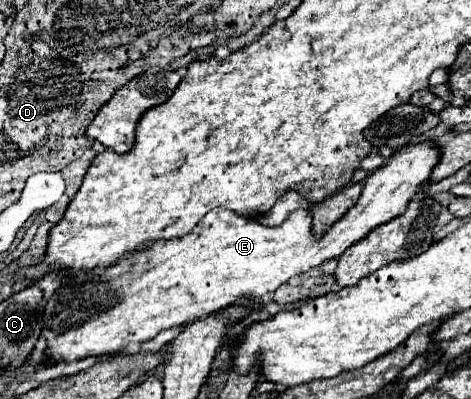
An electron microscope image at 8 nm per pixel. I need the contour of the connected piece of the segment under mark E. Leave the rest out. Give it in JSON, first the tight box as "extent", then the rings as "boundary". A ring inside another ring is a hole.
{"extent":[42,141,440,365],"boundary":[[[428,141],[398,149],[384,167],[376,169],[376,173],[372,173],[366,179],[358,203],[320,239],[314,239],[310,233],[312,213],[306,209],[294,211],[278,227],[264,227],[254,219],[246,219],[228,209],[216,207],[200,219],[200,223],[194,227],[192,233],[178,239],[152,243],[148,251],[140,253],[136,263],[132,263],[132,271],[128,271],[128,263],[124,261],[108,269],[92,269],[74,275],[56,289],[56,293],[46,303],[42,315],[44,319],[42,335],[46,337],[48,343],[44,355],[48,359],[48,365],[56,365],[60,361],[64,363],[80,361],[86,357],[112,357],[130,343],[144,343],[164,329],[192,323],[196,319],[206,317],[208,313],[216,313],[228,305],[234,305],[238,297],[262,299],[274,293],[290,277],[310,271],[312,267],[322,265],[326,259],[344,253],[344,249],[348,249],[364,235],[368,235],[372,227],[378,227],[402,215],[408,201],[420,193],[420,185],[426,185],[430,181],[430,171],[438,163],[438,157],[440,153]]]}

